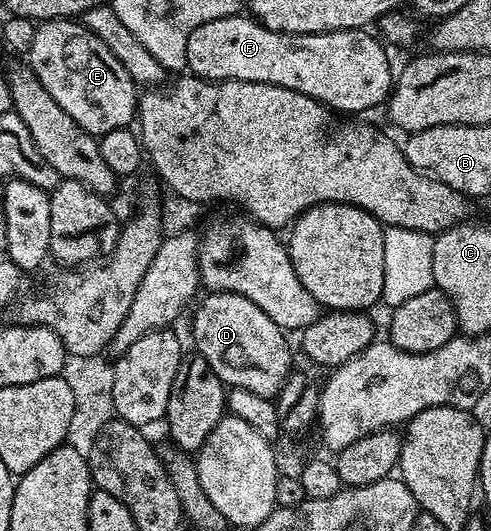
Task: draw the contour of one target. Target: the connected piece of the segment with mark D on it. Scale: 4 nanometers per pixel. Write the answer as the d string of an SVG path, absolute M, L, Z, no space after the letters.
M211 292L201 300L198 301L200 304L195 312L195 321L191 324L191 332L195 335L194 351L203 356L205 362L209 362L213 374L217 374L217 378L221 378L228 389L240 388L272 398L278 396L287 375L293 371L291 348L287 345L288 337L284 329L279 328L277 322L273 322L273 318L269 318L269 314L261 310L261 306L249 302L249 298L236 292Z

